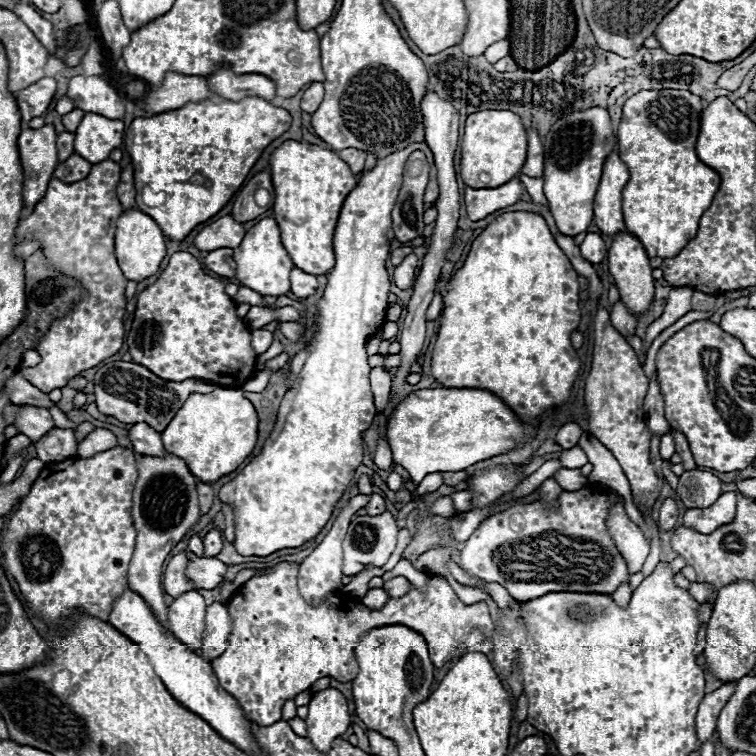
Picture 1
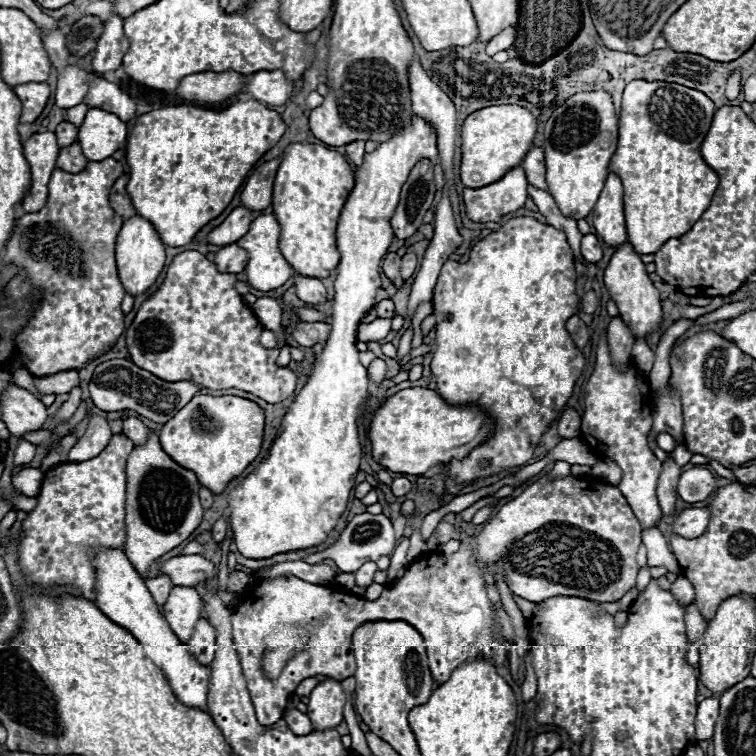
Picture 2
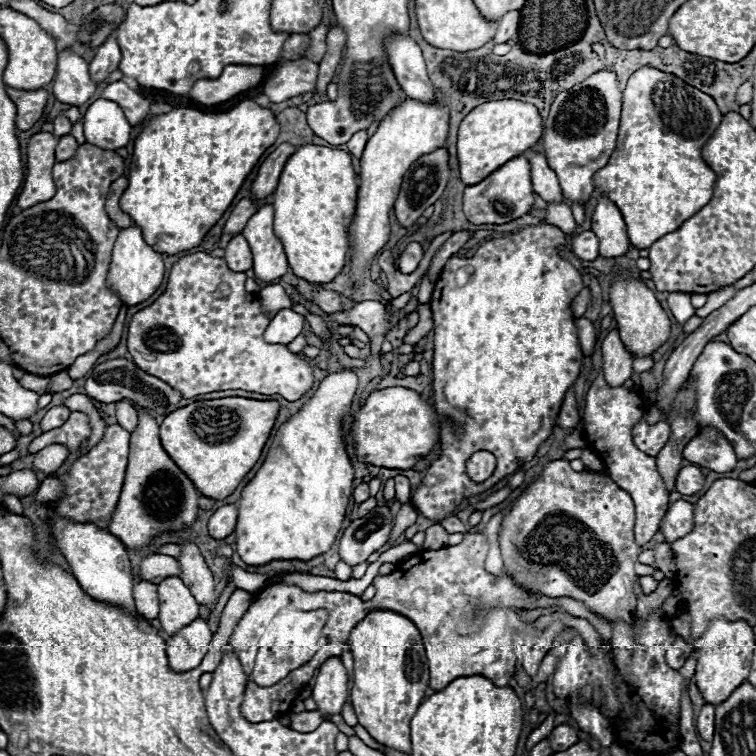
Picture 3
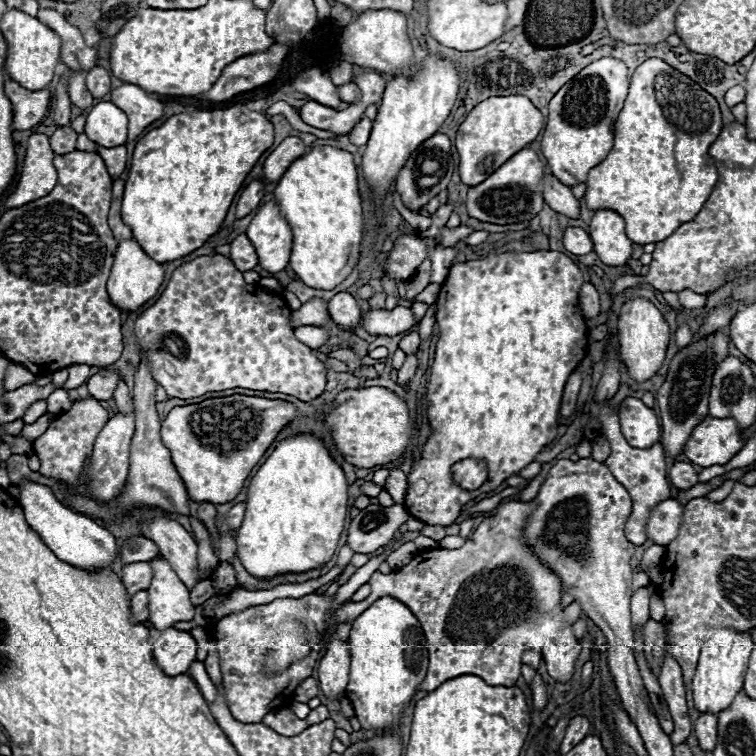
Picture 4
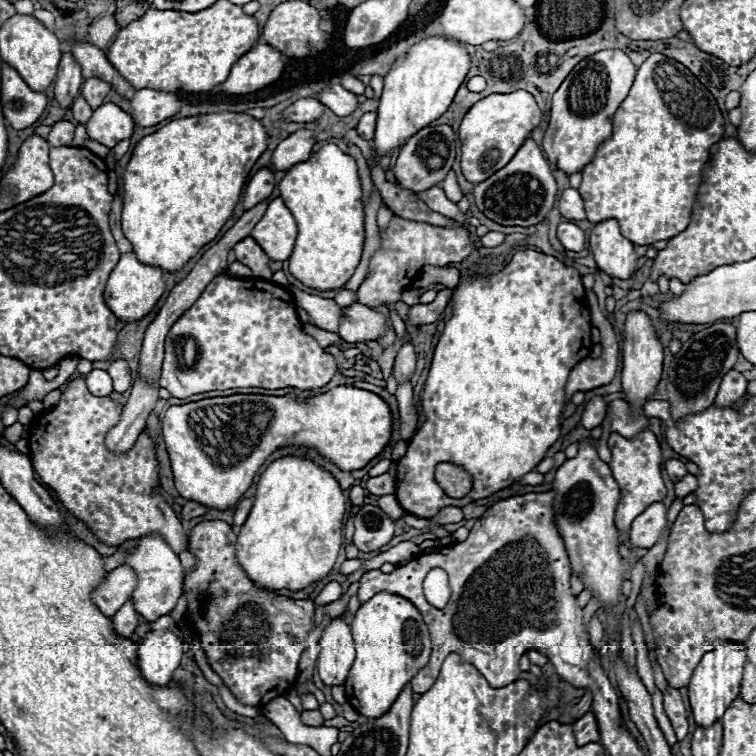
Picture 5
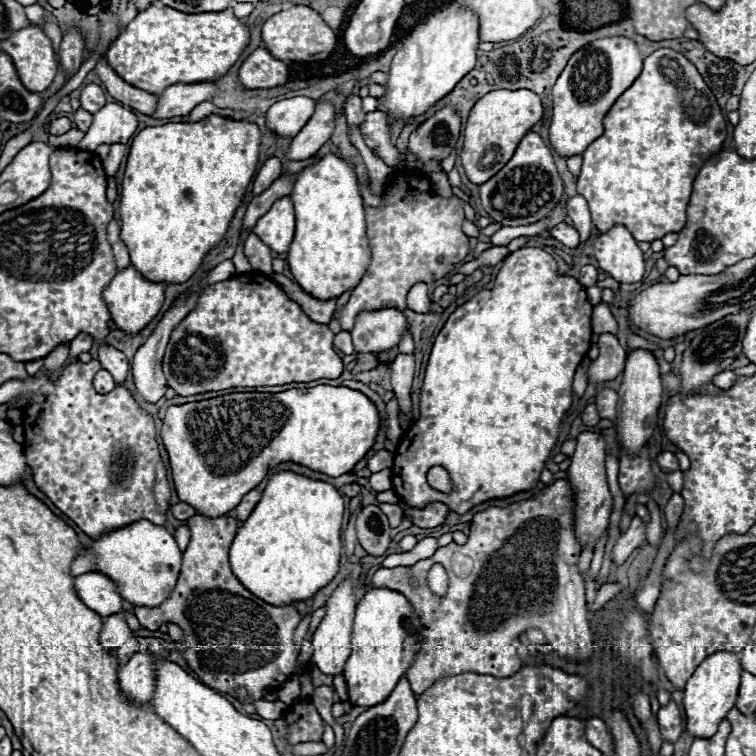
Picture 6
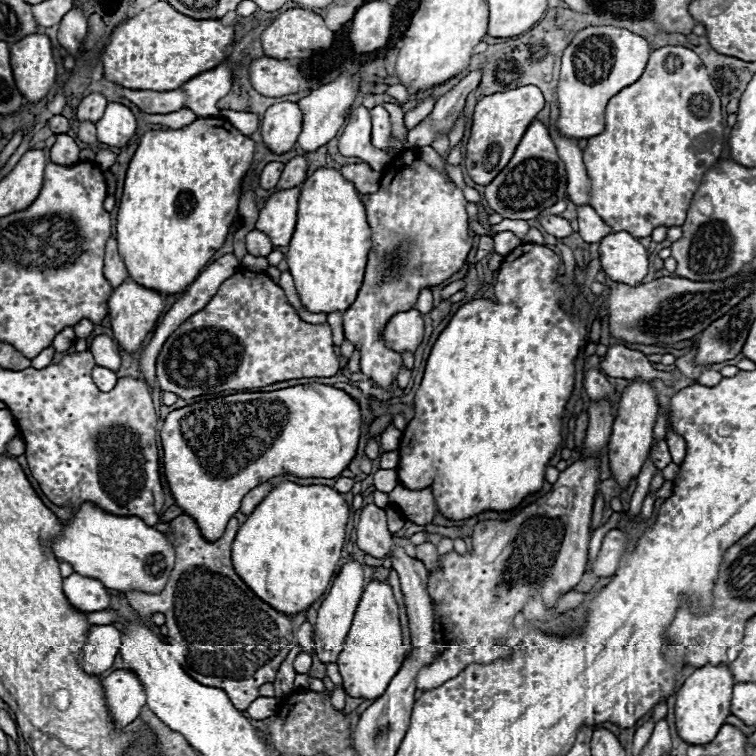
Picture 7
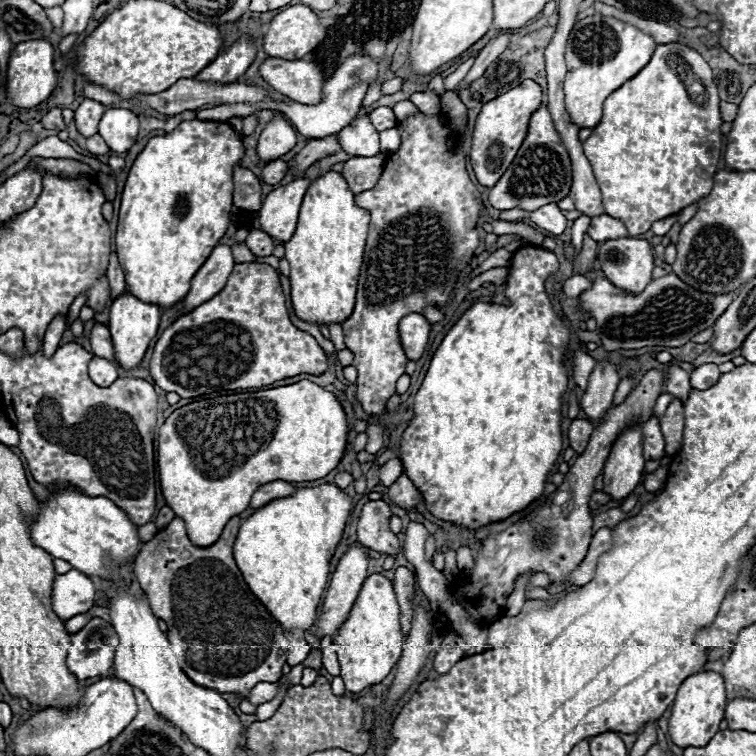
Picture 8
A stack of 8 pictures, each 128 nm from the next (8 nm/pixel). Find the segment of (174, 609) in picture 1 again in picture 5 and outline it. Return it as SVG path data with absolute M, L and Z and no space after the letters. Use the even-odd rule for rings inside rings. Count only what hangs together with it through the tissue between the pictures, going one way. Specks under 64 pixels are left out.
M148 534L142 538L136 538L136 546L124 552L124 566L130 566L136 572L136 588L130 596L134 602L134 608L148 620L156 620L160 616L166 616L174 610L178 598L182 596L182 584L184 584L184 568L180 564L178 554L170 548L170 544L158 536L158 534Z

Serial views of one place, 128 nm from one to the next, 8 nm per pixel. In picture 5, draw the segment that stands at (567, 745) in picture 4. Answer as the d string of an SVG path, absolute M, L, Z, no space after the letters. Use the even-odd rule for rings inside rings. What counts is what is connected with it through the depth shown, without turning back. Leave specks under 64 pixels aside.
M592 712L584 714L580 720L574 722L574 734L576 734L576 742L580 746L584 746L586 742L600 742L600 732L598 732L598 724Z

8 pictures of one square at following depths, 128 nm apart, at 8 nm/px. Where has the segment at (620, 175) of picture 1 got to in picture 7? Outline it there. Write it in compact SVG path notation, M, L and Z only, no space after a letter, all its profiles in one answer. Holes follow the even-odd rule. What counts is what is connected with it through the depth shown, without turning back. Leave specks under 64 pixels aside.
M612 232L600 242L600 262L614 282L638 286L648 274L648 252L628 232Z

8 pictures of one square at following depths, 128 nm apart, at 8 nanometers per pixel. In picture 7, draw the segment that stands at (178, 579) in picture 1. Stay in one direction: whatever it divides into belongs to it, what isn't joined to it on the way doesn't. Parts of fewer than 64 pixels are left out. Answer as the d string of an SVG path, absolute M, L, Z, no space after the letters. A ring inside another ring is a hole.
M90 626L82 646L82 660L78 662L86 674L102 674L114 664L122 634L114 626Z

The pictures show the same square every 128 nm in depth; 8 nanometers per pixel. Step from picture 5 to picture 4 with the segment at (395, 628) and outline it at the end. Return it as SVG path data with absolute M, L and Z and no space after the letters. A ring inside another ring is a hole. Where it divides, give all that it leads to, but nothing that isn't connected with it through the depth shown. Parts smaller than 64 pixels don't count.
M382 596L354 620L348 646L352 652L352 670L350 682L346 686L346 698L352 702L356 718L360 720L362 728L390 730L398 726L406 706L410 704L410 698L418 690L418 684L424 680L428 668L428 646L418 618L410 612L406 604L398 602L392 596Z

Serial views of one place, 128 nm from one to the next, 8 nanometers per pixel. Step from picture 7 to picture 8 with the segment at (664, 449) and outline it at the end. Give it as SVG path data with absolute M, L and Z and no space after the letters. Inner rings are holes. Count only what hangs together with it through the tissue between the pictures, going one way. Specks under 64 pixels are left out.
M654 416L642 428L642 448L644 448L644 460L656 460L664 456L664 436Z

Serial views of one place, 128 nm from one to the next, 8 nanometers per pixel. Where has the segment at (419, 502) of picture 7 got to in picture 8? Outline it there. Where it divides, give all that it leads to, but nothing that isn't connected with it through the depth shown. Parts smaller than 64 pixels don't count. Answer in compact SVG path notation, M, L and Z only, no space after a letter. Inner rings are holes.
M404 474L390 486L388 496L390 496L390 500L392 500L394 504L398 504L398 506L402 506L402 508L406 508L406 510L416 508L418 500L422 498L420 490L418 490Z

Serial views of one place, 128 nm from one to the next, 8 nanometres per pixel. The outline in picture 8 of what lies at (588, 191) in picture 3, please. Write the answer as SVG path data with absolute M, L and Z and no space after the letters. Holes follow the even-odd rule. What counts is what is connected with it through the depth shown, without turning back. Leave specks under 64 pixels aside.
M586 16L574 24L574 30L566 44L568 74L564 80L566 110L572 122L582 128L594 128L602 118L602 104L610 92L620 88L624 80L630 80L648 64L656 50L656 42L650 34L626 24L614 16Z

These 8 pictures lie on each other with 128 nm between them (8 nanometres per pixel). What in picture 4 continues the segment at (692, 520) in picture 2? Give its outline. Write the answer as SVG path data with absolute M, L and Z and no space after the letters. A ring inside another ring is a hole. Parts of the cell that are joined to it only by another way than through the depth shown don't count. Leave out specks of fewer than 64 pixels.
M672 498L656 504L646 522L646 538L660 546L666 546L670 540L674 540L682 520L682 508L684 506Z

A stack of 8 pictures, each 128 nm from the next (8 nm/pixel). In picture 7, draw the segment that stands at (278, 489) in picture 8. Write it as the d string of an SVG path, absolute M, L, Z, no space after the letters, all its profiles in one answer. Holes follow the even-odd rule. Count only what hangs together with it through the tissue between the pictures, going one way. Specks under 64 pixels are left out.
M264 482L264 484L260 484L260 486L256 486L254 490L250 490L246 496L244 496L244 500L242 500L242 512L248 516L266 496L268 496L268 492L272 490L274 486L272 484L268 484L268 482Z

